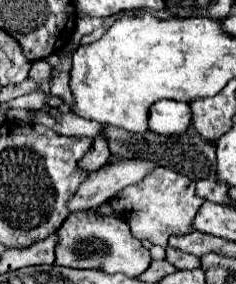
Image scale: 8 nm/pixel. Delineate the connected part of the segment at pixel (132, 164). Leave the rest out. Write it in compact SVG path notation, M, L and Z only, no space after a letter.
M132 158L118 160L116 164L112 164L112 168L100 168L96 172L90 172L90 178L84 182L84 188L76 192L68 208L72 208L72 212L92 210L98 204L114 198L122 188L144 180L154 168L158 168L158 164L152 160Z

